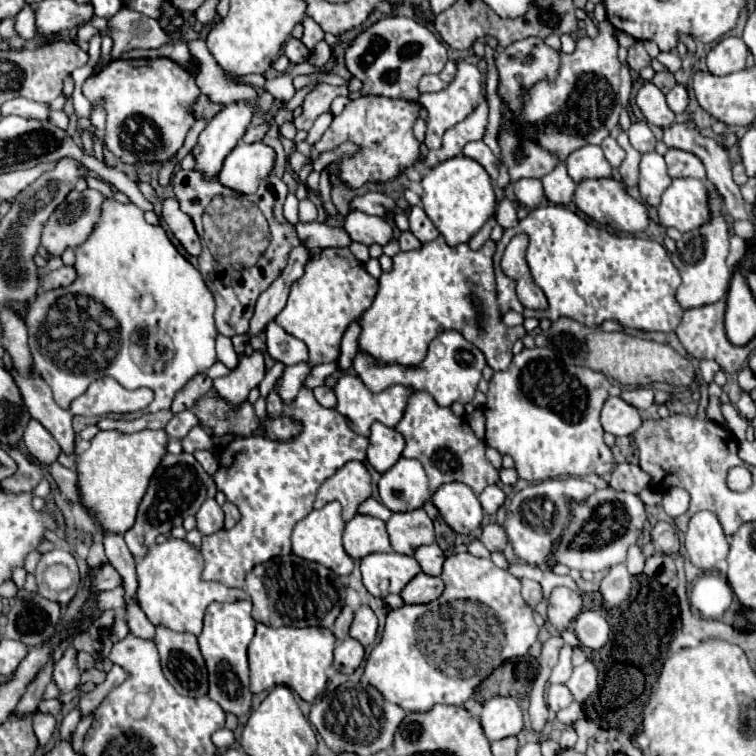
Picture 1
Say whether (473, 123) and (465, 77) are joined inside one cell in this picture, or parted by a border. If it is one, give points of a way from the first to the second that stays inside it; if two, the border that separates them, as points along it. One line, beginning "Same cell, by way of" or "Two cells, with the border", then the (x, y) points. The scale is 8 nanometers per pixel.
Two cells, with the border (430, 149), (440, 148), (445, 131), (464, 120), (468, 114), (471, 114), (482, 96)

